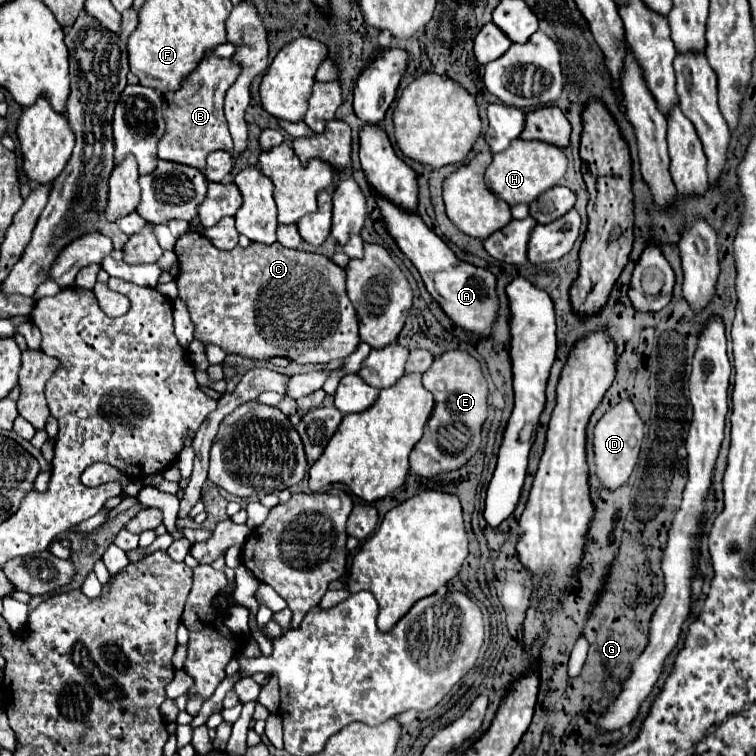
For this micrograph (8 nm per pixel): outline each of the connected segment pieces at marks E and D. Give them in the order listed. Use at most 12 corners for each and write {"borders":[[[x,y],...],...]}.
{"borders":[[[446,351],[422,375],[430,421],[410,473],[460,469],[488,415],[480,363]],[[630,401],[594,427],[596,477],[614,491],[638,461],[644,423]]]}

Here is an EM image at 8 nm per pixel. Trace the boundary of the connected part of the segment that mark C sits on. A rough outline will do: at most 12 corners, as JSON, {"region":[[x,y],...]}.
{"region":[[176,241],[194,337],[250,359],[346,359],[346,271],[280,243]]}

